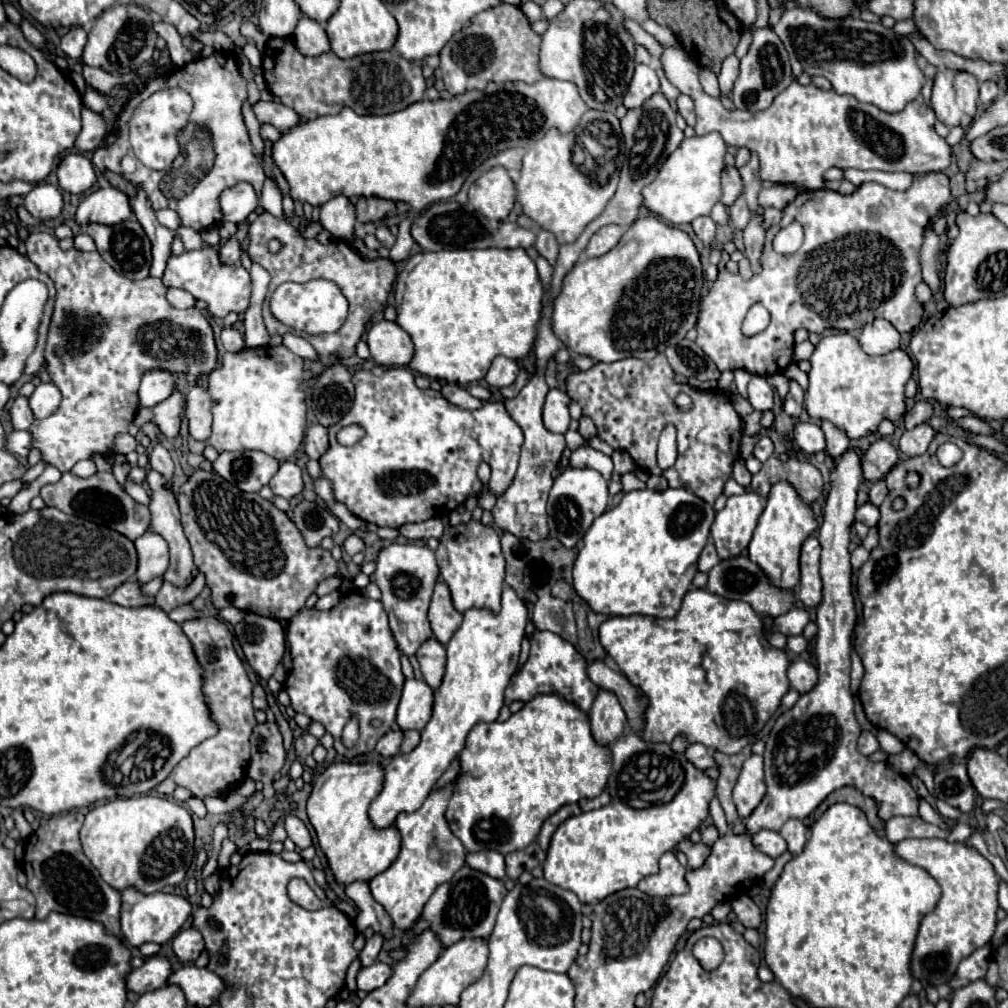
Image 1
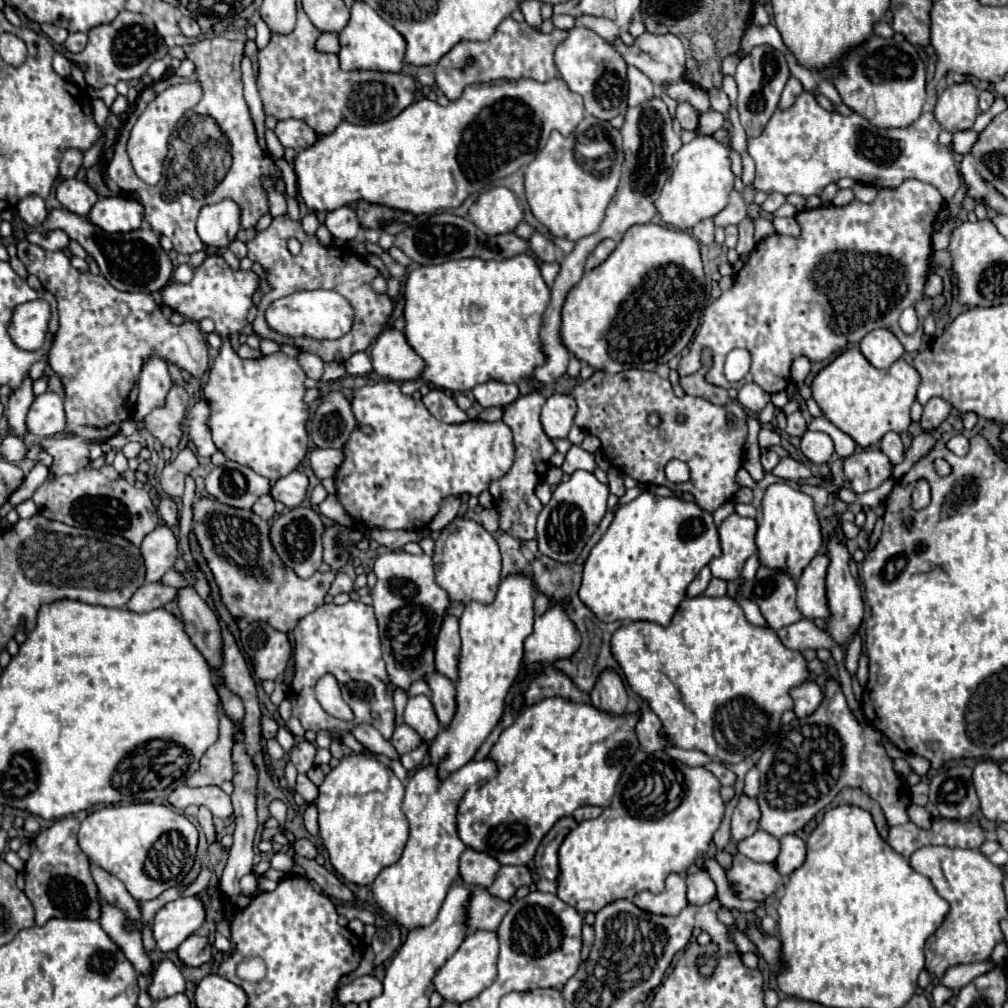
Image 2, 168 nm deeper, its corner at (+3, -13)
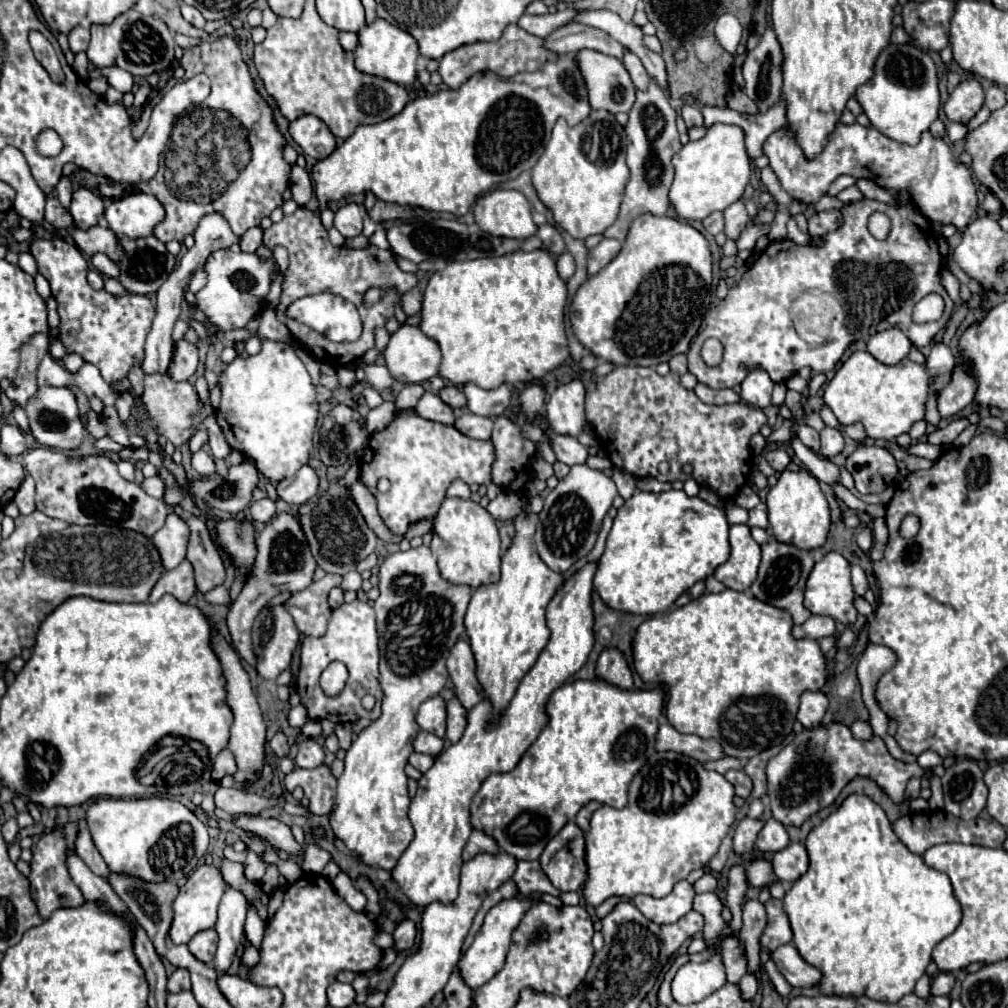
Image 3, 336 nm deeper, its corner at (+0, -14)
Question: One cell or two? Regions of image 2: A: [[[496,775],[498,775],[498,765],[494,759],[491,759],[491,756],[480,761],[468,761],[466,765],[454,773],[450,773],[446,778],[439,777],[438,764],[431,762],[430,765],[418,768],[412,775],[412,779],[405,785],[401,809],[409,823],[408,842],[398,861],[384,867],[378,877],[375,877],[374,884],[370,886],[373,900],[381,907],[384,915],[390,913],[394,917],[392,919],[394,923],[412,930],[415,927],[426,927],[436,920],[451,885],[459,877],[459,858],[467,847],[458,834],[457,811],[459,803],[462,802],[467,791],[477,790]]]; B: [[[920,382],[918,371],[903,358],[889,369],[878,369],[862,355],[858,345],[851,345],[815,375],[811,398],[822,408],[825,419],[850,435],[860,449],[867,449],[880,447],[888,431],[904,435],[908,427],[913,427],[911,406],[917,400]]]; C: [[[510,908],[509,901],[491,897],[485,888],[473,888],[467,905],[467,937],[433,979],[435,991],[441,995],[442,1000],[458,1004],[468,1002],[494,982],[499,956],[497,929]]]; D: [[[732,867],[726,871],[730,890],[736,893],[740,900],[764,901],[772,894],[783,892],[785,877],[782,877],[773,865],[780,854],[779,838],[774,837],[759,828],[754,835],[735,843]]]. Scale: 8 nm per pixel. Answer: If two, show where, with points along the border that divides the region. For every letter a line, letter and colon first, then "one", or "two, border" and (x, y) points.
A: one
B: one
C: two, border (496, 931), (479, 929), (467, 934)
D: two, border (735, 851), (753, 860), (770, 862), (772, 864)

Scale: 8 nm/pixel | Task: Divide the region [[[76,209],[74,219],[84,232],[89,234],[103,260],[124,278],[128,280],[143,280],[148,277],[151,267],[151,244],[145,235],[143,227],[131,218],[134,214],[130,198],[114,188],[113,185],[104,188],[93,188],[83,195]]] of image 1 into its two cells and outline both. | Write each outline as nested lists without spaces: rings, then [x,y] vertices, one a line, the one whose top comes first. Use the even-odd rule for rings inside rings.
[[[93,188],[83,195],[76,209],[74,219],[82,229],[89,224],[115,226],[130,219],[134,214],[130,198],[114,188]]]
[[[136,217],[125,220],[115,226],[102,226],[101,224],[89,224],[84,229],[89,234],[96,245],[96,251],[99,251],[103,260],[124,278],[128,280],[143,280],[148,277],[151,267],[151,244],[148,236],[145,235],[143,227],[136,220]]]

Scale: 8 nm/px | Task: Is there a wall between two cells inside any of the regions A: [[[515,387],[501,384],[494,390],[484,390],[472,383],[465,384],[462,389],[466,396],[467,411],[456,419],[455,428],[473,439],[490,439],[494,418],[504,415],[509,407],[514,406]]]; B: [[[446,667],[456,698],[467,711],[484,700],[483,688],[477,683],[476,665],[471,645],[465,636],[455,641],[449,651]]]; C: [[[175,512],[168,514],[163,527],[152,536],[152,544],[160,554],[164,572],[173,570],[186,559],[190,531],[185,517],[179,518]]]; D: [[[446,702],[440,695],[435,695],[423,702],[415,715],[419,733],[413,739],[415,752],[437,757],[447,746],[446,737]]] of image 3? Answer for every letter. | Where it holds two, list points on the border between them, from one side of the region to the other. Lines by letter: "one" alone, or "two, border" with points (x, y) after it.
A: two, border (466, 411), (480, 415), (493, 419)
B: one
C: one
D: two, border (420, 730), (423, 729), (435, 733), (444, 739)

